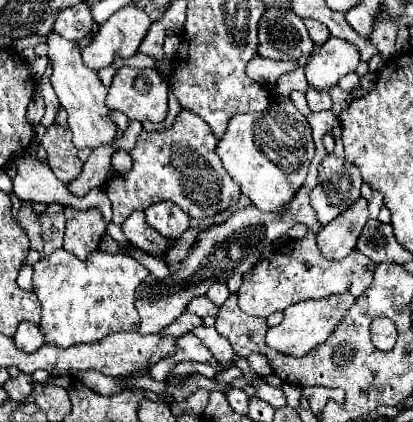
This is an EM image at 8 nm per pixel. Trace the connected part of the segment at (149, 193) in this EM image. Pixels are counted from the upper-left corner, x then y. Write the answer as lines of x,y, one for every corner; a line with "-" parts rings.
182,109
168,129
150,133
142,131
138,135
136,149
130,151
134,159
132,171
126,175
116,175
106,183
106,193
114,211
112,221
122,225
122,221
132,211
144,211
146,207
166,199
174,201
194,219
212,217
236,205
242,191
240,185
232,181
232,177
222,167
222,161
214,151
216,143
218,139
208,129
208,123
188,109

